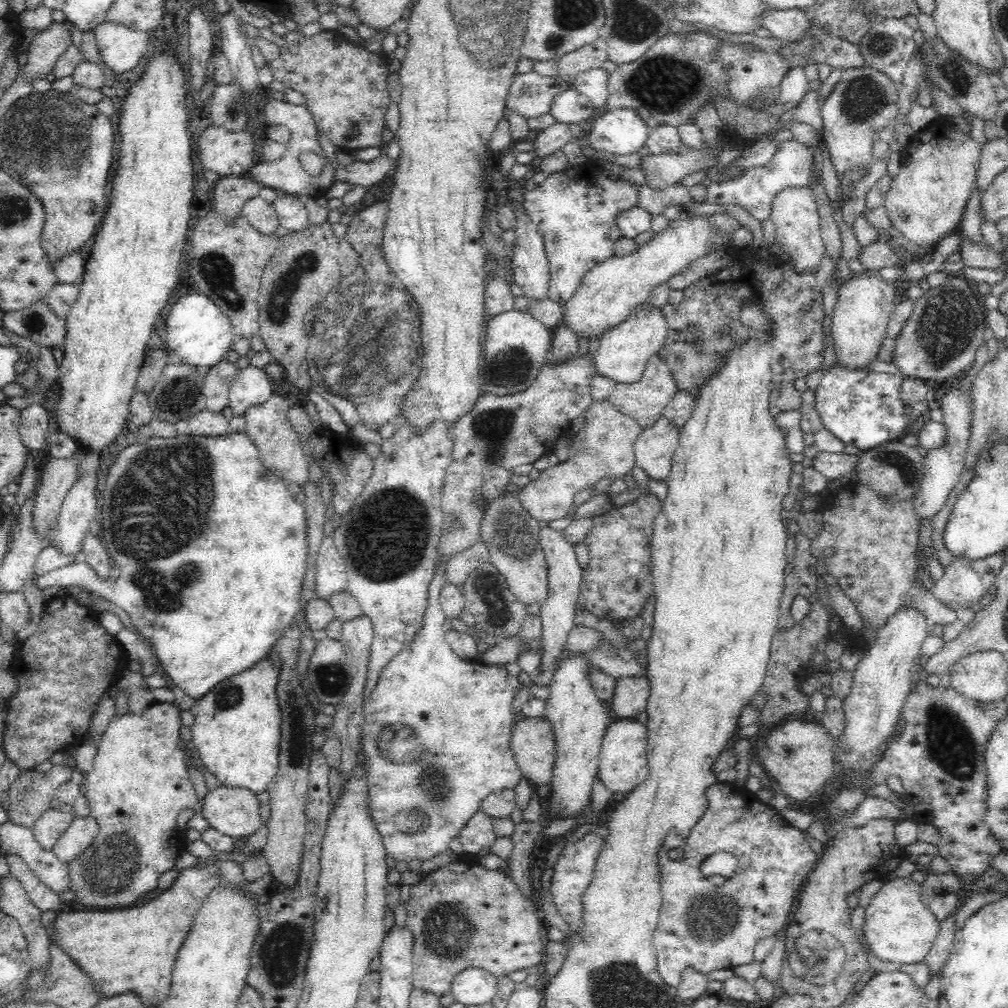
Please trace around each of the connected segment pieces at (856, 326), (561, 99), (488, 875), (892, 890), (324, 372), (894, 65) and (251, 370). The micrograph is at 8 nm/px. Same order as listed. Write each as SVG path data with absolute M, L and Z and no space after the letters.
M870 268L854 273L838 287L836 308L829 318L838 363L852 369L868 369L867 364L877 357L886 336L887 318L890 310L894 310L896 292L894 281L886 281L880 269Z
M572 87L562 90L560 94L554 96L549 113L556 121L576 125L578 122L590 118L590 114L594 110L593 103Z
M458 861L434 869L410 888L406 927L414 939L413 987L442 996L451 992L453 978L465 968L483 968L499 977L519 968L541 967L546 929L542 907L538 900L524 898L511 877L502 874L502 869L486 869L479 863L470 866Z
M905 876L884 882L865 906L861 931L863 944L880 960L900 964L923 961L930 952L939 931L939 920L920 898L921 885Z
M378 202L352 218L344 237L359 254L358 266L352 274L341 278L325 300L311 308L305 318L310 335L307 363L311 378L318 379L332 394L350 399L357 407L359 424L376 432L390 418L398 418L402 399L416 382L422 366L419 306L404 283L389 269L383 255L383 228L388 212L387 202Z
M870 11L866 17L867 26L869 27L856 44L859 55L862 57L862 63L868 67L874 67L875 70L884 72L901 88L902 78L904 78L908 62L918 52L912 35L914 30L903 18L880 15L878 11Z
M254 365L237 369L229 388L229 407L233 414L244 414L252 405L264 402L273 393L270 378L263 367Z

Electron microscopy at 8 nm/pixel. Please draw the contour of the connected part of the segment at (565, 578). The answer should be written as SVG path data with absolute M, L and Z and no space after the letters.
M548 525L541 526L539 528L539 545L545 553L549 569L549 596L546 598L546 602L542 604L542 611L539 616L542 634L539 650L541 659L537 670L538 674L543 674L543 672L548 672L554 666L557 658L567 649L568 634L575 626L577 598L581 590L583 568L577 560L575 546L562 535L562 531L556 531Z

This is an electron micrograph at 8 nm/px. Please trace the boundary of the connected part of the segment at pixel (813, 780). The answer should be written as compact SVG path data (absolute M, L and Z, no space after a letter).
M800 720L787 722L770 731L764 740L766 747L758 752L758 760L768 778L774 778L786 796L806 800L832 776L834 740L822 725Z

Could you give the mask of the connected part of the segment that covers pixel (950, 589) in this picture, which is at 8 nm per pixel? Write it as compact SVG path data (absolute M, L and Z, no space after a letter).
M992 554L980 560L966 556L955 556L952 564L944 569L944 576L935 582L933 596L944 606L947 602L957 602L958 607L978 608L977 600L984 597L1001 572L1004 556Z

